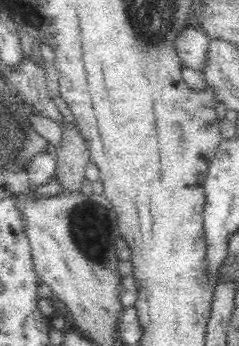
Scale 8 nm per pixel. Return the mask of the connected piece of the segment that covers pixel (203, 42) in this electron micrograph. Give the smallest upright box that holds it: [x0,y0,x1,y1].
[175,27,209,72]

